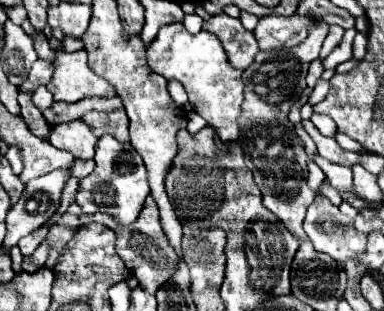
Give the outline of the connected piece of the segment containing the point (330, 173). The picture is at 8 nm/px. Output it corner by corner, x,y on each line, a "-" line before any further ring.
319,154
313,156
313,162
325,172
329,184
339,190
339,192
350,192
353,189
353,173
351,168
343,168
343,166
337,166
337,164
331,164
327,162
325,158
321,158

